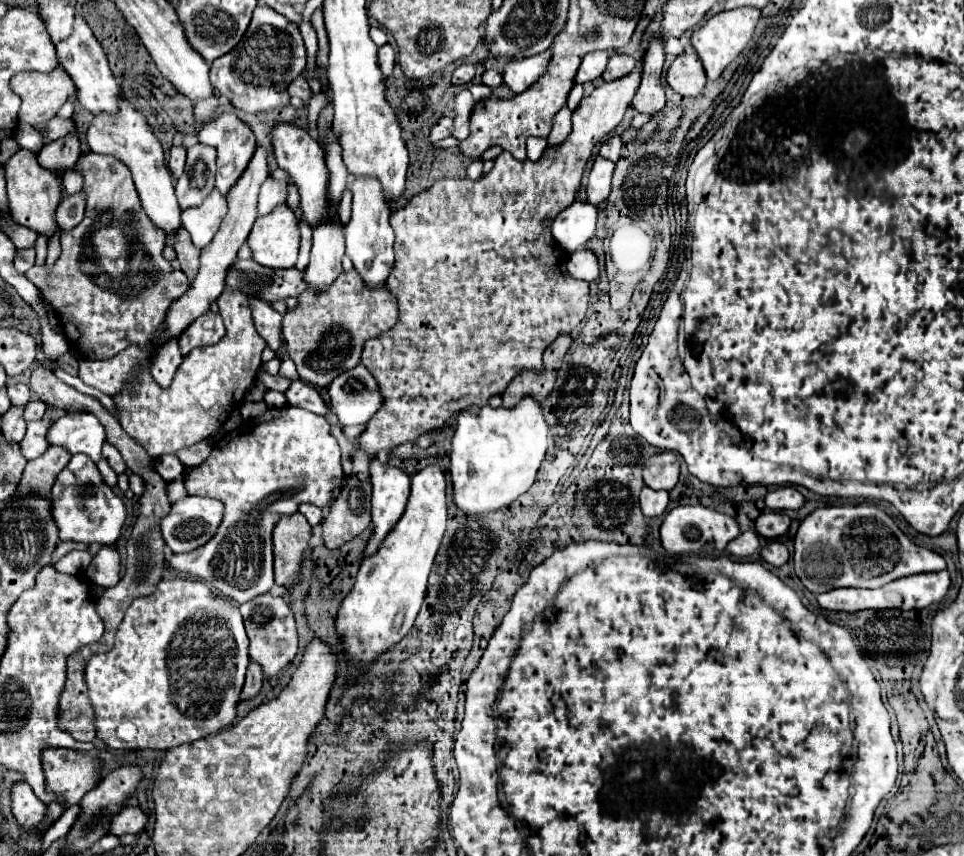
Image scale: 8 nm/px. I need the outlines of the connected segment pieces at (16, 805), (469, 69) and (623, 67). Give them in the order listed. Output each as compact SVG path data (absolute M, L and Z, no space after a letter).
M19 782L11 788L13 814L23 832L35 832L47 814L47 806L33 794L27 782Z
M469 64L469 66L459 66L459 68L455 68L455 72L453 72L453 76L451 76L451 84L459 84L459 86L463 86L463 84L469 84L471 82L471 78L475 76L475 66L473 64Z
M613 54L613 56L609 58L609 64L607 64L605 72L603 72L603 80L605 80L605 82L617 80L617 78L629 74L633 68L635 68L635 58L633 58L633 56Z

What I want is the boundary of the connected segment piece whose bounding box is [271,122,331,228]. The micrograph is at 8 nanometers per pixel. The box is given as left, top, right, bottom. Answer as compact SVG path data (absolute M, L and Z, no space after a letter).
M279 122L273 126L271 130L271 142L273 142L273 150L275 150L275 158L279 168L283 168L285 172L289 172L293 184L299 188L301 194L301 210L305 220L311 224L311 228L315 228L315 224L321 218L327 218L331 214L331 206L329 206L329 196L327 196L327 180L329 180L329 172L325 168L325 152L319 146L317 140L313 140L307 130L293 126L289 122Z

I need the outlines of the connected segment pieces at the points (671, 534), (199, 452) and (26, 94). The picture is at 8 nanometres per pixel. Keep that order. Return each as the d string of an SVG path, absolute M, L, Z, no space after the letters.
M677 506L673 508L663 524L661 524L661 544L671 554L685 554L685 552L699 552L699 550L725 550L725 546L741 534L739 524L735 518L721 514L717 510L705 506Z
M207 439L181 449L176 455L184 466L199 466L207 459L212 448L213 444Z
M65 70L51 74L19 72L11 78L11 90L21 98L19 120L31 126L45 124L75 94L75 84Z

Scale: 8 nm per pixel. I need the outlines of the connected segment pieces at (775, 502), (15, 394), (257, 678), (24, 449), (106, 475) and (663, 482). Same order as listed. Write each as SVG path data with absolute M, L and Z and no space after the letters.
M777 488L765 496L765 504L771 510L799 510L805 498L795 488Z
M13 384L7 388L13 406L25 406L31 400L31 390L25 384Z
M253 660L249 662L249 668L247 668L247 678L245 678L245 686L243 686L243 692L241 692L241 698L249 698L249 696L255 696L259 690L261 690L261 684L263 684L265 676L263 676L263 670L259 668L259 664L255 664Z
M37 420L37 422L29 422L27 424L27 434L23 438L23 442L19 444L21 454L27 460L39 458L47 448L47 428L53 424L53 420Z
M101 458L99 462L97 462L97 466L99 466L99 470L101 470L101 476L103 476L103 480L113 488L113 486L117 486L117 474L115 474L115 470L107 464L107 460L105 458Z
M661 452L647 460L645 484L653 490L671 490L679 480L679 460L673 452Z

